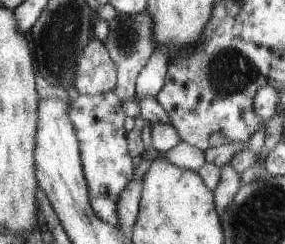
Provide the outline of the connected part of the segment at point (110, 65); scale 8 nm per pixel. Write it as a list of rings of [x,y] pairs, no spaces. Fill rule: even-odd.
[[[96,37],[78,58],[74,87],[80,95],[106,94],[117,86],[117,67],[106,46]]]

